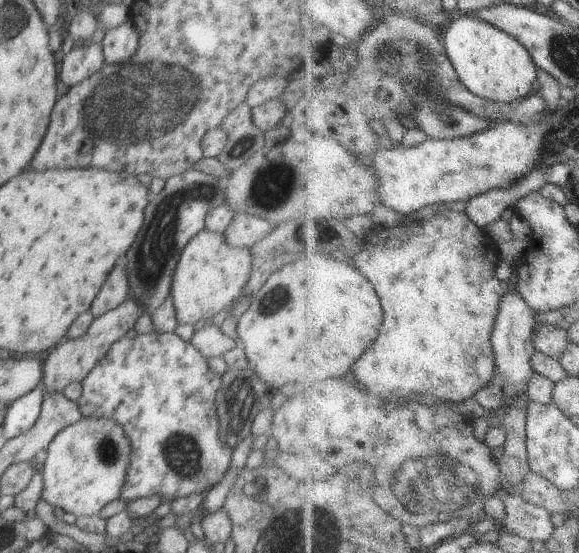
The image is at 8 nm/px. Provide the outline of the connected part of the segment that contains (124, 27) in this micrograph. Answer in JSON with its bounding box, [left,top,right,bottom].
[101,18,138,63]

